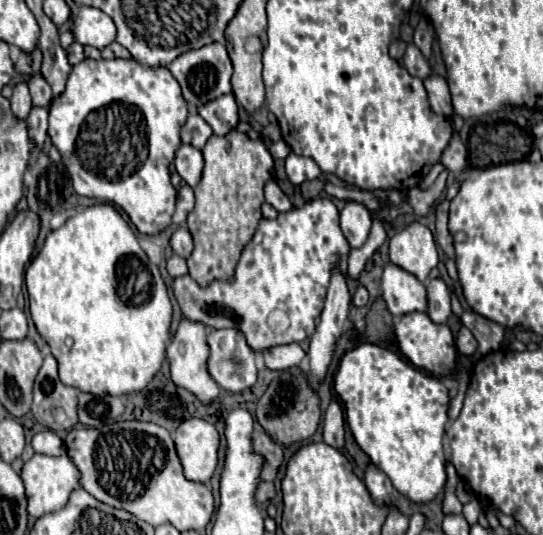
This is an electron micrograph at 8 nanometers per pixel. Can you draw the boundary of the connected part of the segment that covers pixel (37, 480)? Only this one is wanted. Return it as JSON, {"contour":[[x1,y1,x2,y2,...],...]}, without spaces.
{"contour":[[34,454,28,462,24,462,24,468,20,472,20,478,26,488,26,500,28,500,28,514,32,518,40,518,48,512,56,512,66,506,68,496,72,490,80,486,80,472,78,468,70,462,70,458,64,456,44,456,44,454]]}

